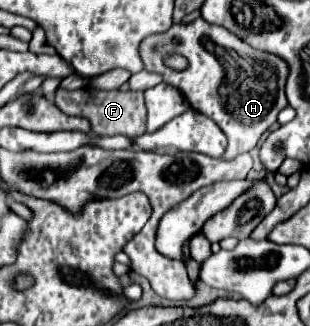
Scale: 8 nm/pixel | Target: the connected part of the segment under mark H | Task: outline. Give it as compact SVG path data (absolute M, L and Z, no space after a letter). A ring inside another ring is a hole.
M203 18L185 26L173 24L167 32L145 38L141 44L141 58L145 60L145 70L161 74L167 84L185 94L193 110L217 122L227 136L223 160L231 160L255 148L263 132L269 130L277 114L289 104L285 96L285 82L289 76L287 62L275 54L249 46L227 28L209 24ZM167 54L183 54L189 60L189 68L183 72L167 68L163 64Z

